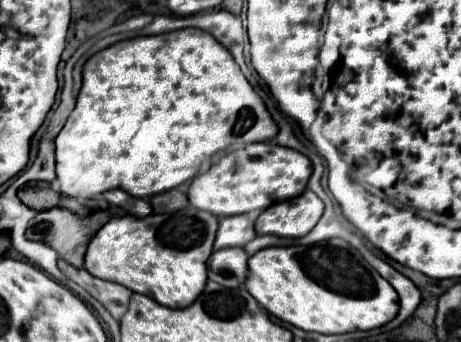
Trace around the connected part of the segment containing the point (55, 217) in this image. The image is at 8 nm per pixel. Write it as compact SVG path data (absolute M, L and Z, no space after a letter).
M52 208L34 216L34 220L28 224L28 234L30 240L46 242L48 246L56 248L66 262L82 268L88 242L96 232L92 222L78 218L66 208Z

